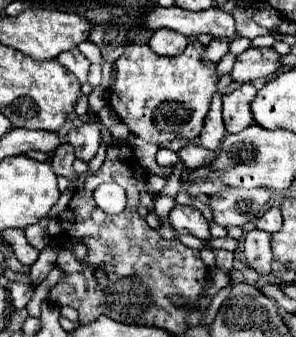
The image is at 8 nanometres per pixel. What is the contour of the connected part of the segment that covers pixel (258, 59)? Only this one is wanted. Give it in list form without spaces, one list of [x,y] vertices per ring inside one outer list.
[[[251,47],[241,53],[231,71],[233,81],[245,83],[255,79],[265,79],[280,67],[280,55],[273,47]]]

